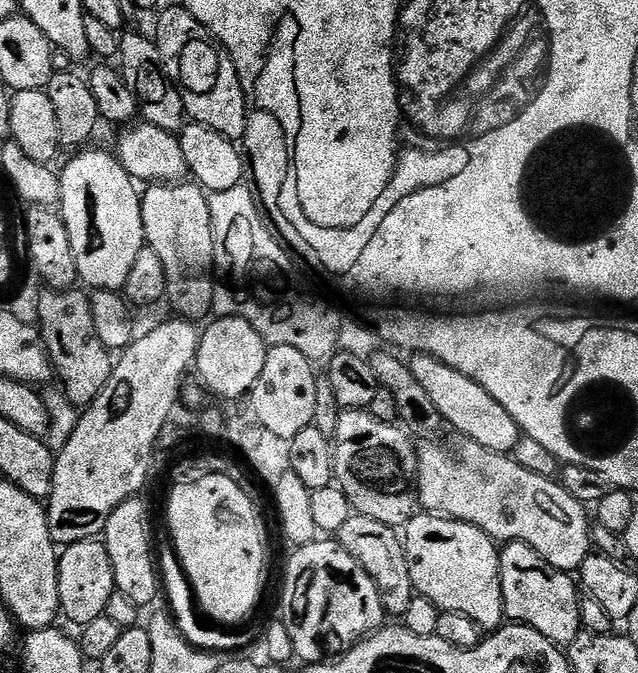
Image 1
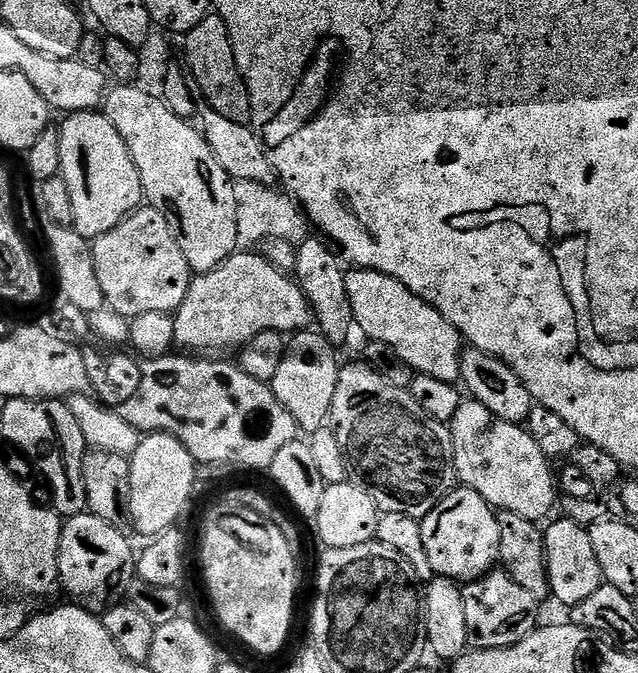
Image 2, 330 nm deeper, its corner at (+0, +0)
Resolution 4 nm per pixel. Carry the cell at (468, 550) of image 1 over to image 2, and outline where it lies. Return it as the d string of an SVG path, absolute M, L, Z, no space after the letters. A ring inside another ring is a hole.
M463 486L452 489L451 494L442 498L430 514L426 514L420 521L422 530L422 543L426 546L426 555L430 558L430 566L436 576L445 576L447 580L467 582L484 576L497 567L500 558L500 539L498 538L498 512L491 508L474 490Z

